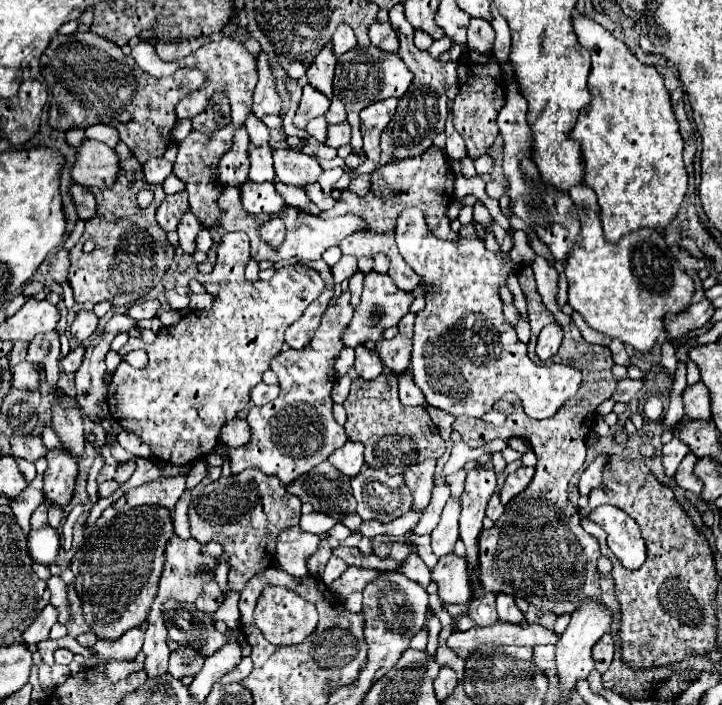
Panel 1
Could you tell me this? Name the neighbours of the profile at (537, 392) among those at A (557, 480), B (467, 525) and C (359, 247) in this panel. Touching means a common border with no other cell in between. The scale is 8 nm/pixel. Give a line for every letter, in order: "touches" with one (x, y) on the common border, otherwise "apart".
A: touches (559, 408)
B: apart
C: touches (431, 233)

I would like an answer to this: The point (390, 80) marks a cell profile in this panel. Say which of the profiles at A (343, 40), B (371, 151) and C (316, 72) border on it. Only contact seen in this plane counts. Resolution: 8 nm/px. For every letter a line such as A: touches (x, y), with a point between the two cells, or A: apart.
A: touches (346, 51)
B: touches (378, 101)
C: touches (333, 76)

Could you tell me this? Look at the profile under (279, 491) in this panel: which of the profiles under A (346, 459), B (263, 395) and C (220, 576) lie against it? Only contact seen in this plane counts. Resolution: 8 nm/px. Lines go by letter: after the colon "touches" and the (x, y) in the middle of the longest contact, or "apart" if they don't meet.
A: apart
B: apart
C: touches (227, 575)

